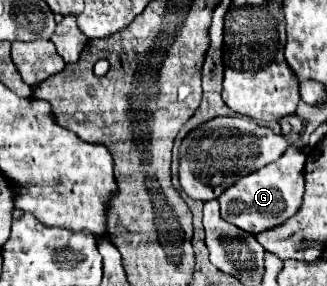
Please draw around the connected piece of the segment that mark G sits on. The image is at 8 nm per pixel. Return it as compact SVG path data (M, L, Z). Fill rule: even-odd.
M288 147L284 151L284 155L272 163L268 163L266 167L242 175L234 185L230 185L220 197L220 215L234 223L236 227L248 231L248 233L260 233L266 231L270 227L276 227L280 223L284 223L288 217L292 217L300 203L302 203L302 195L304 195L304 153L298 151L296 147Z

